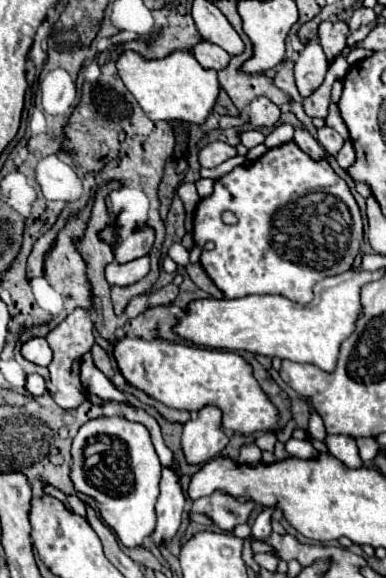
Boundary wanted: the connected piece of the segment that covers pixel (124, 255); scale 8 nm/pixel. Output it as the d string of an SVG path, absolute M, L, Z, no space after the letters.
M149 225L139 227L137 231L133 231L127 239L123 239L115 247L115 259L119 263L127 263L131 259L143 257L143 255L147 255L151 251L153 241L155 241L155 231Z

